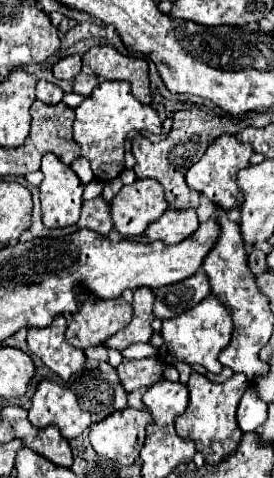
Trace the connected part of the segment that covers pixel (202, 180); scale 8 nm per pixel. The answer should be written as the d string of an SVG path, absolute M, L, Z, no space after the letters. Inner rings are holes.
M222 135L220 139L216 139L216 143L212 143L208 147L206 155L198 163L194 163L194 167L190 167L190 171L186 173L186 183L194 191L206 195L212 203L216 203L224 211L240 209L244 203L244 195L238 189L236 173L248 165L250 157L252 157L252 151L250 151L250 147L246 147L246 143L238 141L234 135Z

